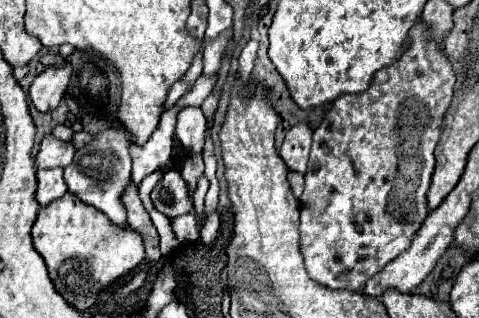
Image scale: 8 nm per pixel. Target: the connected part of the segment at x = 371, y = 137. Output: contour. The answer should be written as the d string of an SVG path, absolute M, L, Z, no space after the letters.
M420 20L412 30L410 30L410 48L404 52L404 56L378 70L370 88L360 92L360 94L342 94L334 100L330 112L324 116L322 124L314 130L314 142L312 142L312 150L310 150L310 162L308 162L308 172L306 172L306 186L300 198L300 248L302 248L302 256L304 256L304 264L308 274L320 282L326 284L332 290L352 290L352 292L362 292L362 284L366 284L368 278L372 278L374 274L378 274L390 260L394 260L396 256L400 256L404 250L410 248L410 242L414 238L414 234L420 230L424 218L428 216L428 200L426 200L426 192L430 188L430 180L432 180L432 172L434 172L434 148L438 144L440 138L440 124L442 118L450 106L452 100L452 88L454 88L454 72L452 66L448 62L448 58L444 56L444 52L440 50L438 44L434 42L426 42L428 38L428 30L426 24Z

